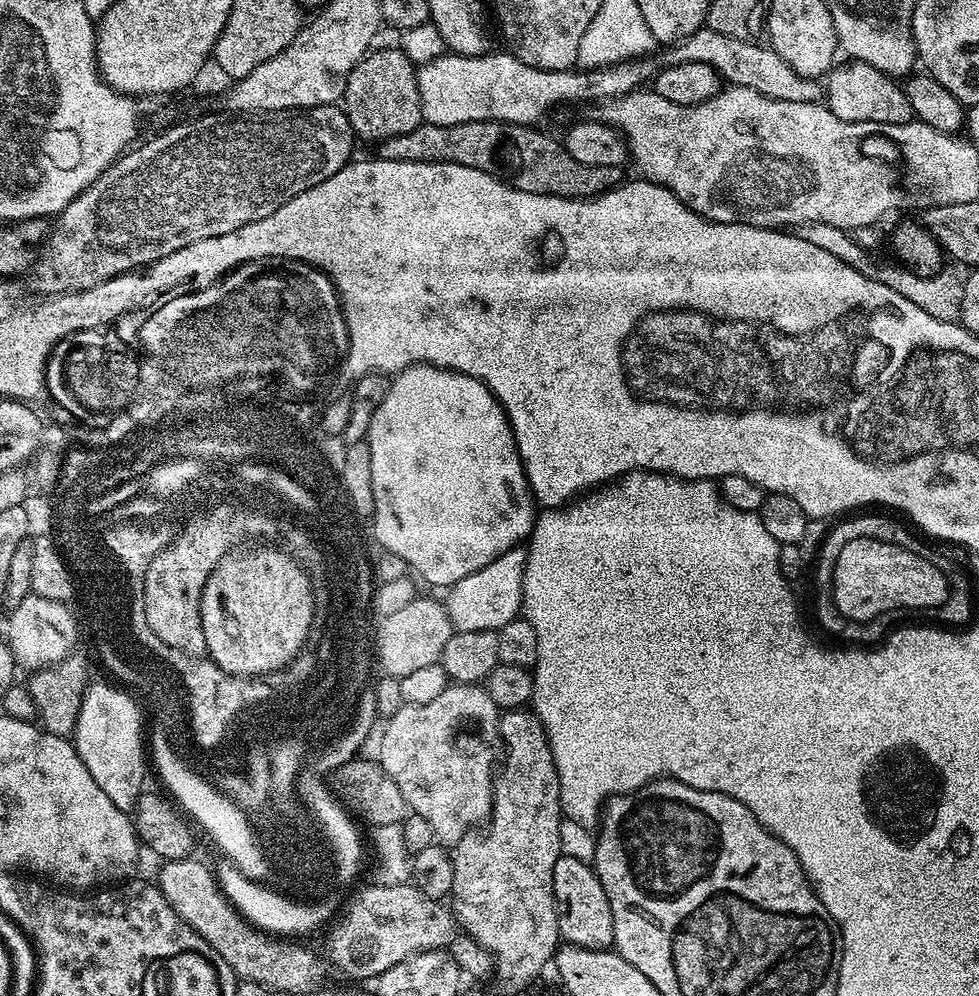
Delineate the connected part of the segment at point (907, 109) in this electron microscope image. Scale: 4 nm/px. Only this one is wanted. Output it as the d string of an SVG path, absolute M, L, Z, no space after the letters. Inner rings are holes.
M849 59L844 63L848 64L837 63L826 76L826 106L842 122L905 124L914 118L910 98L893 77L861 60Z

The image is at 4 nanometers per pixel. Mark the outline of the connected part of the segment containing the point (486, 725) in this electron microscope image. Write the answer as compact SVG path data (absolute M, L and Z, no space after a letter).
M452 682L431 702L404 704L384 724L378 763L394 778L409 809L430 822L441 845L459 844L475 824L491 817L501 715L487 687Z

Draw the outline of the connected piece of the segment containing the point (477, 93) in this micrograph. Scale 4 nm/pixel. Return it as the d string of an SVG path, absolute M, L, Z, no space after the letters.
M705 26L694 34L690 34L678 44L661 47L652 55L642 56L638 60L611 64L609 68L551 72L534 66L526 66L526 62L522 62L507 50L501 50L501 52L492 50L483 56L445 54L419 65L416 69L420 114L423 123L437 124L438 126L454 126L462 122L478 122L479 120L502 120L505 124L536 126L541 123L539 120L551 108L556 108L559 104L580 104L583 100L603 102L625 96L643 89L647 85L644 83L647 80L649 83L659 69L678 66L682 62L706 62L720 75L721 81L738 88L758 90L758 94L766 94L770 98L778 98L782 102L810 102L815 104L822 96L822 84L819 79L798 74L767 43L755 44L754 42L742 42L738 38L726 38L726 34L718 34L718 30L710 30Z

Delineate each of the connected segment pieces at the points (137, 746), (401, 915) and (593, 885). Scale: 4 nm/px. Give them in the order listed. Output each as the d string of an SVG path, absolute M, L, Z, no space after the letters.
M96 682L89 683L78 714L74 743L76 753L82 758L86 770L90 770L90 778L98 782L106 798L110 798L110 802L114 802L118 810L131 813L136 807L136 799L146 788L146 736L142 731L142 713L139 705L123 687L115 687Z
M369 883L367 887L343 905L324 940L327 963L341 968L348 976L357 976L360 980L380 977L403 959L420 952L443 949L458 932L458 921L451 907L429 897L415 883L402 886Z
M563 854L554 862L554 902L561 941L595 952L613 947L614 918L610 914L610 902L591 863Z

